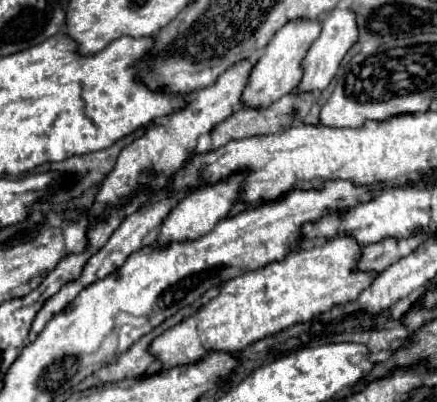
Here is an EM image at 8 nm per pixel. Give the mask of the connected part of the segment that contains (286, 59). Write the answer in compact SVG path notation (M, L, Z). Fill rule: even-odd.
M293 19L287 25L283 25L273 35L273 39L261 53L261 57L251 73L249 85L245 87L245 93L243 93L245 107L267 107L269 103L291 93L303 77L303 59L311 47L311 43L319 37L319 33L321 33L319 19Z

